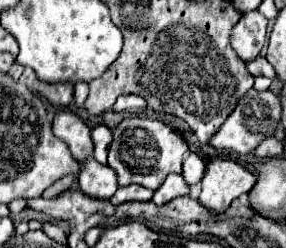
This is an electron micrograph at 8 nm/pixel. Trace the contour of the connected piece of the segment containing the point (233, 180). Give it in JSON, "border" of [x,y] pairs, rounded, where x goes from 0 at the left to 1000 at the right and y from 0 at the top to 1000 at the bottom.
{"border":[[[748,641],[706,714],[699,819],[748,859],[776,859],[818,802],[874,778],[888,738],[895,714],[825,649]]]}

